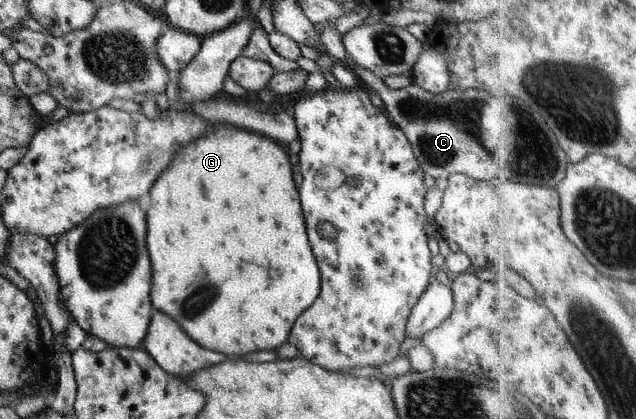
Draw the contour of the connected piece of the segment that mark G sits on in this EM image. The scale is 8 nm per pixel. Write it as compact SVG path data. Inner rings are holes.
M214 124L216 127L207 134L184 144L175 151L172 161L156 177L152 183L150 199L152 205L146 209L146 249L152 265L152 289L150 289L151 307L164 312L171 317L188 337L200 347L212 349L222 355L244 355L260 349L276 349L280 347L295 319L309 305L312 305L319 292L320 276L314 256L308 247L304 233L304 219L300 211L299 195L297 192L297 177L290 171L288 152L278 142L261 136L256 132L240 129L230 124Z

